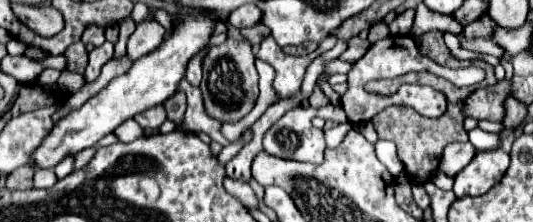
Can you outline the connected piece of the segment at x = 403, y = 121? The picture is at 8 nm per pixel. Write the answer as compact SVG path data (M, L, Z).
M414 72L414 74L406 74L404 80L408 84L426 84L432 86L438 92L444 92L448 108L440 118L426 118L426 116L418 116L416 112L412 112L412 108L406 106L390 106L384 108L378 116L372 118L372 124L378 132L380 138L388 138L396 144L398 148L398 158L404 164L406 176L412 184L426 184L432 180L436 168L440 166L440 158L442 158L442 150L448 142L468 142L468 132L464 130L464 120L466 116L462 114L466 96L470 96L478 86L470 86L470 88L458 88L450 82L446 82L444 78L438 78L430 72Z

